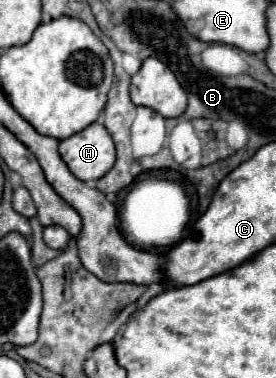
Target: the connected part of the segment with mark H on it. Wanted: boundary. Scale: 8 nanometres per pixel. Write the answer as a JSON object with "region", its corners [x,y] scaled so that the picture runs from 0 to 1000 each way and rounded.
{"region":[[[337,323],[308,344],[214,376],[214,407],[250,450],[301,481],[344,481],[417,434],[417,381],[395,349]]]}

